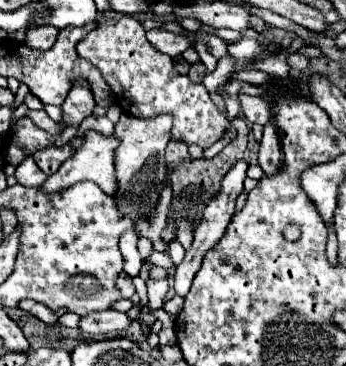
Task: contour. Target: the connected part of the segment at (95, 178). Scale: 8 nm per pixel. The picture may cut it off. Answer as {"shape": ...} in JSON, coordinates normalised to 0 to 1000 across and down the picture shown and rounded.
{"shape":[[[254,361],[237,404],[214,426],[202,426],[173,454],[173,464],[116,508],[116,519],[133,530],[156,530],[156,525],[185,525],[191,514],[214,508],[220,497],[260,492],[260,497],[277,497],[306,530],[324,536],[329,530],[329,404],[335,399],[341,399],[335,372],[295,372],[283,361]]]}

